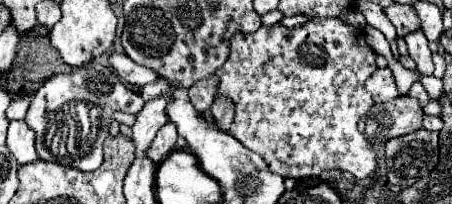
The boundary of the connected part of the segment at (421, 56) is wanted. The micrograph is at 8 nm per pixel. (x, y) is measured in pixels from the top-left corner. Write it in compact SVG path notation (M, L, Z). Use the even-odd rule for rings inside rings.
M418 29L416 33L408 33L404 41L408 45L408 55L416 63L416 71L422 75L432 75L434 63L432 63L432 53L428 49L428 39L424 37L424 33Z

